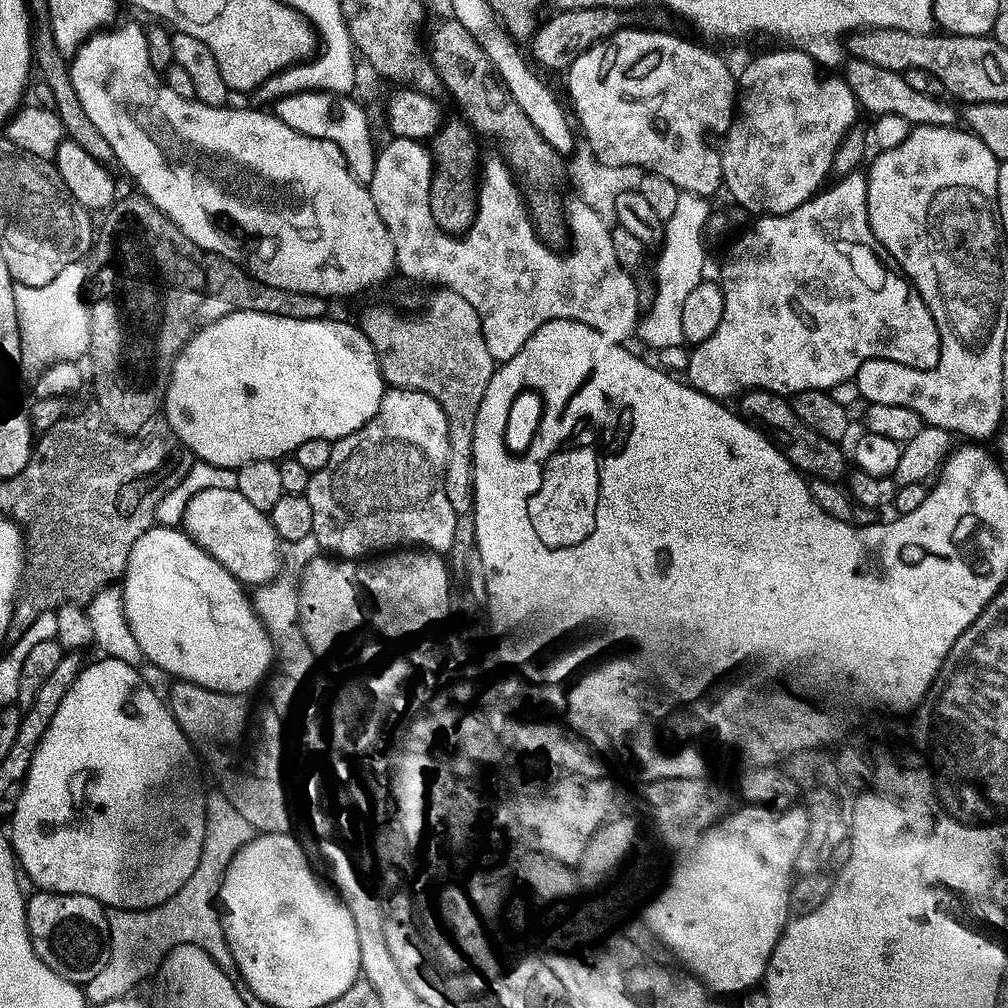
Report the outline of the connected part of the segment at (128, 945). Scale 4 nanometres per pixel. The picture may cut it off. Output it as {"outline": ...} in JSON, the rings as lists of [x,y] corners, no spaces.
{"outline":[[[223,794],[208,796],[206,806],[206,842],[204,856],[190,882],[172,900],[156,908],[143,910],[112,910],[108,912],[112,949],[106,962],[106,970],[86,986],[89,1005],[106,1006],[115,1000],[125,999],[148,975],[159,973],[168,956],[176,948],[194,944],[206,950],[216,960],[231,961],[232,951],[224,936],[224,922],[218,911],[220,891],[228,873],[230,862],[254,838],[254,829]]]}

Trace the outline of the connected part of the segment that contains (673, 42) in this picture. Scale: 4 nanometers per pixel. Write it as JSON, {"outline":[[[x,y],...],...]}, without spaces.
{"outline":[[[625,30],[604,40],[600,44],[595,44],[590,51],[584,52],[567,69],[568,76],[568,96],[572,99],[572,108],[576,111],[574,120],[580,123],[580,128],[584,131],[584,136],[588,139],[587,151],[591,153],[595,160],[607,167],[628,167],[638,166],[644,168],[645,173],[653,172],[662,178],[670,178],[674,186],[678,186],[681,192],[692,192],[695,195],[705,198],[712,198],[716,191],[724,188],[724,171],[722,170],[721,149],[718,141],[728,135],[732,125],[732,117],[736,115],[736,102],[738,99],[738,80],[728,69],[728,64],[720,56],[715,56],[712,52],[707,52],[704,48],[699,48],[696,44],[691,44],[688,40],[679,40],[676,36],[671,36],[668,32],[632,32]]]}

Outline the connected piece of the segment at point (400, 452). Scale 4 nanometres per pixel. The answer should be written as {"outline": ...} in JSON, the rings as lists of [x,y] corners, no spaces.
{"outline":[[[392,388],[391,390],[385,391],[376,416],[366,422],[357,432],[335,441],[332,445],[330,460],[326,462],[326,466],[322,471],[312,473],[306,495],[310,502],[310,511],[314,514],[312,536],[314,540],[317,540],[317,542],[324,547],[321,549],[333,557],[354,561],[371,557],[373,554],[388,554],[393,550],[403,549],[405,546],[421,546],[423,549],[431,550],[437,554],[451,553],[452,545],[458,541],[458,535],[456,535],[458,517],[454,506],[450,506],[450,498],[446,498],[444,482],[441,473],[438,471],[442,470],[445,465],[448,464],[451,451],[451,439],[452,435],[450,434],[448,419],[444,413],[444,407],[434,398],[430,398],[430,394],[422,394],[409,388]]]}

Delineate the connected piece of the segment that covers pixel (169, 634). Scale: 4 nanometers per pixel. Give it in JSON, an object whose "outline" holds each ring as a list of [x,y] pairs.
{"outline":[[[160,526],[152,527],[146,535],[138,538],[138,542],[134,546],[134,550],[128,559],[128,571],[122,577],[122,587],[124,589],[124,610],[130,630],[134,632],[134,638],[138,640],[138,646],[142,646],[144,651],[144,659],[150,665],[161,668],[164,672],[176,676],[177,681],[186,684],[196,684],[200,688],[206,690],[214,690],[215,692],[235,692],[237,694],[255,693],[255,688],[259,686],[264,675],[268,672],[268,667],[274,664],[274,649],[272,642],[268,637],[268,631],[264,628],[264,623],[260,620],[260,616],[256,613],[256,606],[251,595],[246,593],[245,585],[230,575],[222,565],[218,563],[205,548],[200,548],[194,543],[192,537],[187,532],[176,528],[160,528]]]}

